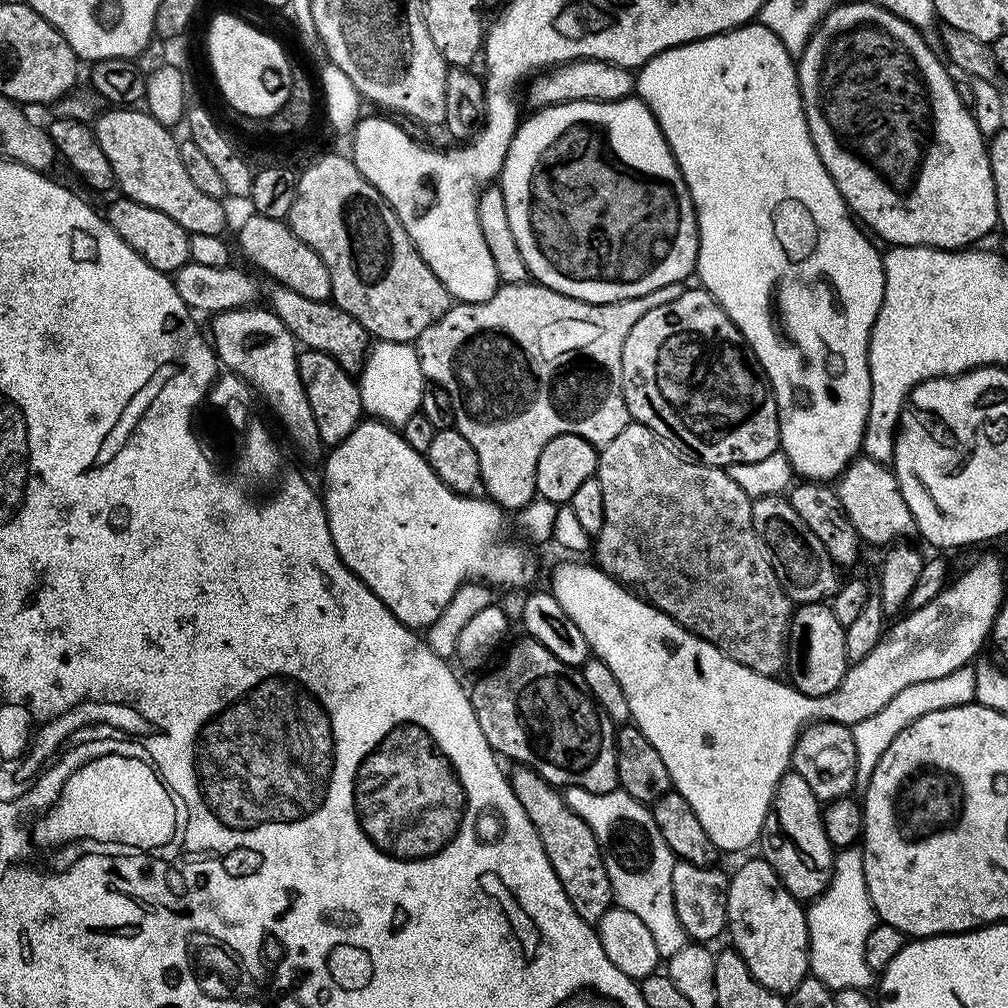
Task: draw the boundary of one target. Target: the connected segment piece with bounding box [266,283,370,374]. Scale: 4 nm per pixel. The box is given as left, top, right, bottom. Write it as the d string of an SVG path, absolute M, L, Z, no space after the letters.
M273 283L271 287L266 292L267 307L272 309L275 316L282 318L282 322L305 349L313 348L322 350L322 354L330 354L330 358L334 358L334 362L338 362L338 366L347 372L356 374L363 369L364 361L368 358L370 337L362 322L350 318L346 310L329 301L302 298L302 294L294 294L294 290L278 283Z

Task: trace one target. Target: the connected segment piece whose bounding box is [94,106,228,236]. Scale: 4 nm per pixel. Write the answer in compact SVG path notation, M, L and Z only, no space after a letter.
M112 106L108 110L97 115L94 135L102 154L110 161L110 170L114 170L115 187L121 188L127 199L142 202L150 210L162 210L189 234L224 236L228 224L225 205L194 187L182 167L180 145L177 137L172 137L173 129L136 106Z

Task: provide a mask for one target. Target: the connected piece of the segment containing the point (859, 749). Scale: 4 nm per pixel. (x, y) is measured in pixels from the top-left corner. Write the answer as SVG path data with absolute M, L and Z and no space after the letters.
M965 666L946 674L946 678L934 678L930 682L914 682L914 686L906 686L906 690L894 694L878 714L870 714L870 718L862 718L862 722L851 725L854 738L854 754L856 755L856 782L857 785L867 786L874 774L874 766L886 754L886 746L906 730L918 718L930 714L934 710L953 708L963 704L973 703L976 699L976 669Z

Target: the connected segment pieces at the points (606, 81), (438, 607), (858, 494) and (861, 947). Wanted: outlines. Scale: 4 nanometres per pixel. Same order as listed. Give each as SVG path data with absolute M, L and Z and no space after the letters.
M571 60L568 64L557 64L555 68L531 77L526 96L527 92L532 110L549 108L552 104L569 104L571 100L618 102L629 99L636 92L636 76L633 69L611 64L609 60Z
M375 418L361 419L354 434L329 452L332 453L322 460L325 488L322 499L334 550L406 627L428 629L463 584L483 582L497 589L527 589L535 578L536 568L527 550L508 540L504 533L505 509L490 499L479 500L479 495L458 494L447 488L434 474L425 453L411 448L393 425Z
M857 458L840 473L834 487L846 510L846 518L850 518L854 530L865 545L888 546L916 532L916 523L910 514L910 506L906 506L906 498L902 498L900 483L897 482L895 471L889 465L879 464L867 458Z
M859 847L842 848L835 853L832 880L821 896L807 905L808 966L827 988L871 989L874 974L866 966L866 938L878 922L864 873L864 854Z

